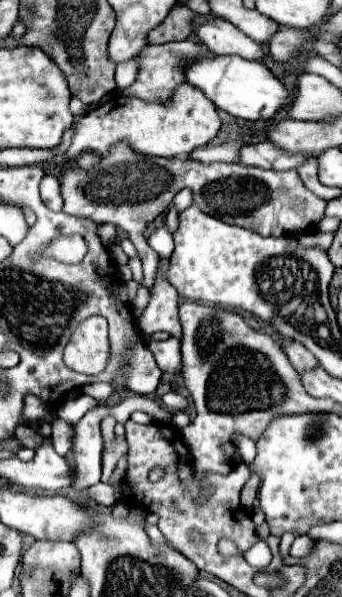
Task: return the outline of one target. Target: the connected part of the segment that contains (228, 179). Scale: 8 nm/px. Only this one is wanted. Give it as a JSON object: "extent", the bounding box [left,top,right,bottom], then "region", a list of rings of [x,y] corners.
{"extent":[60,143,326,289],"region":[[[118,143],[114,145],[114,149],[110,151],[108,157],[102,157],[102,161],[90,169],[68,169],[62,173],[60,177],[62,183],[62,195],[64,195],[64,213],[70,215],[78,215],[78,217],[88,217],[96,223],[112,223],[118,229],[128,233],[128,239],[136,245],[142,265],[144,265],[144,285],[150,289],[150,285],[154,285],[154,273],[158,273],[158,253],[148,245],[146,237],[142,235],[142,231],[146,229],[148,223],[152,223],[160,213],[164,213],[164,209],[172,203],[174,195],[178,191],[182,191],[184,187],[188,187],[192,191],[194,203],[204,211],[210,213],[230,225],[238,225],[238,227],[246,227],[252,231],[258,231],[260,235],[268,237],[280,237],[280,235],[294,235],[296,231],[304,231],[310,227],[316,227],[320,223],[320,219],[324,217],[324,209],[326,209],[326,201],[322,201],[320,197],[316,197],[312,191],[308,191],[302,183],[302,179],[298,177],[296,171],[274,171],[274,169],[260,169],[260,167],[248,167],[248,165],[240,165],[240,163],[214,163],[214,165],[202,165],[198,161],[190,161],[190,159],[182,159],[182,157],[174,157],[174,159],[166,159],[166,157],[146,157],[140,155],[136,151],[132,151],[128,145]]]}

